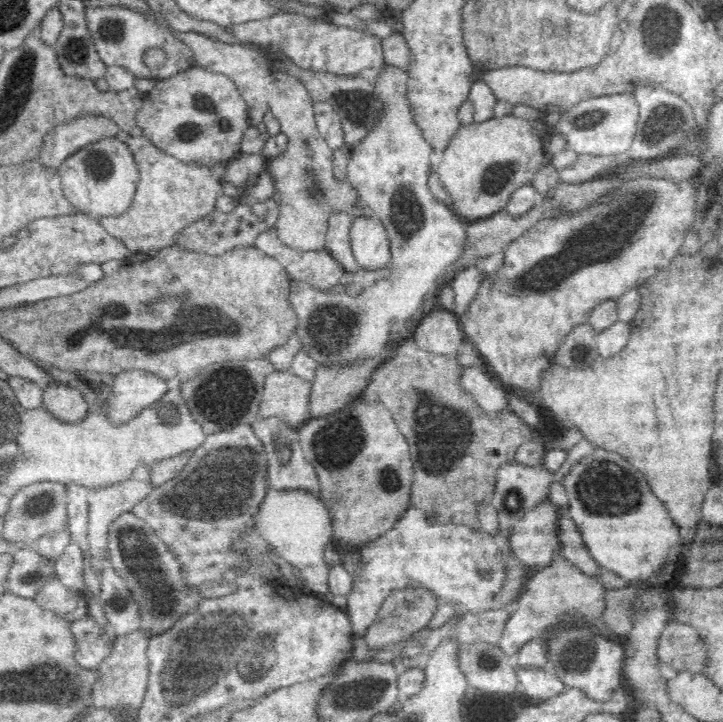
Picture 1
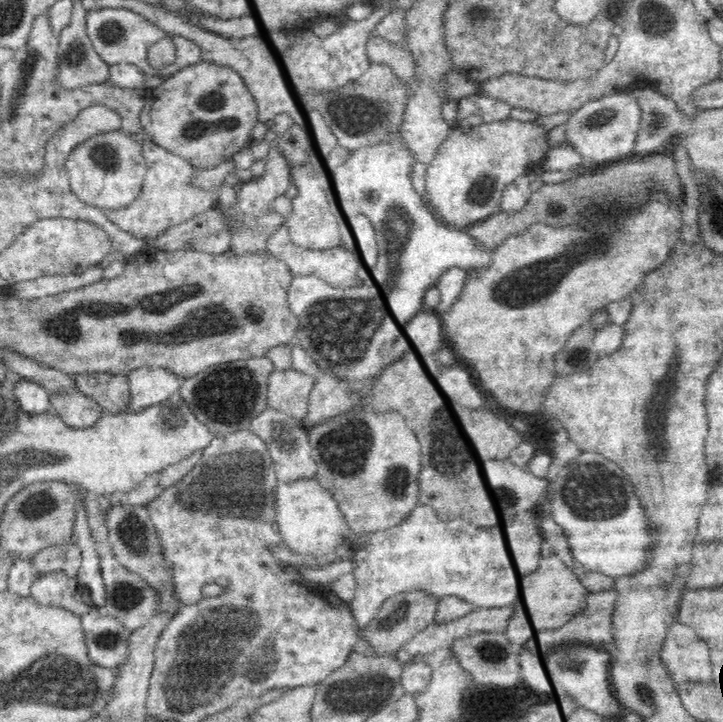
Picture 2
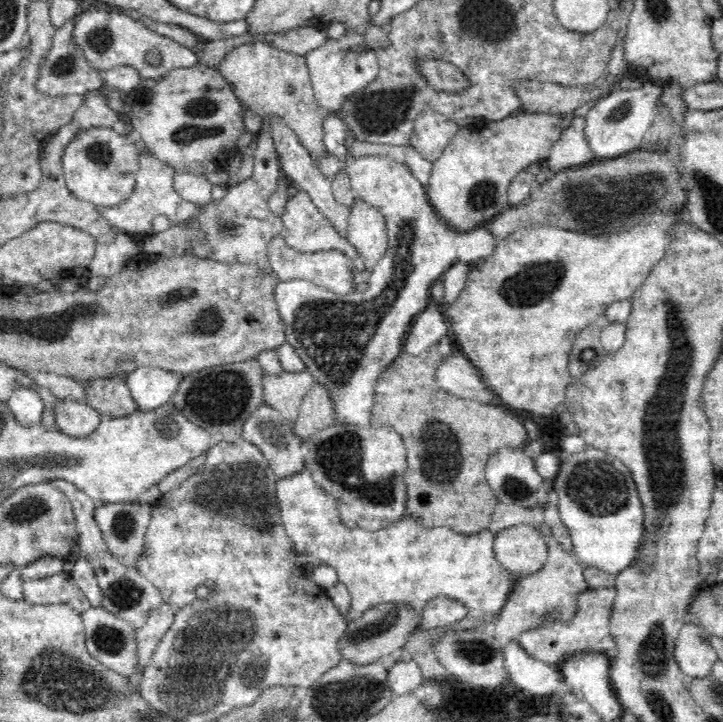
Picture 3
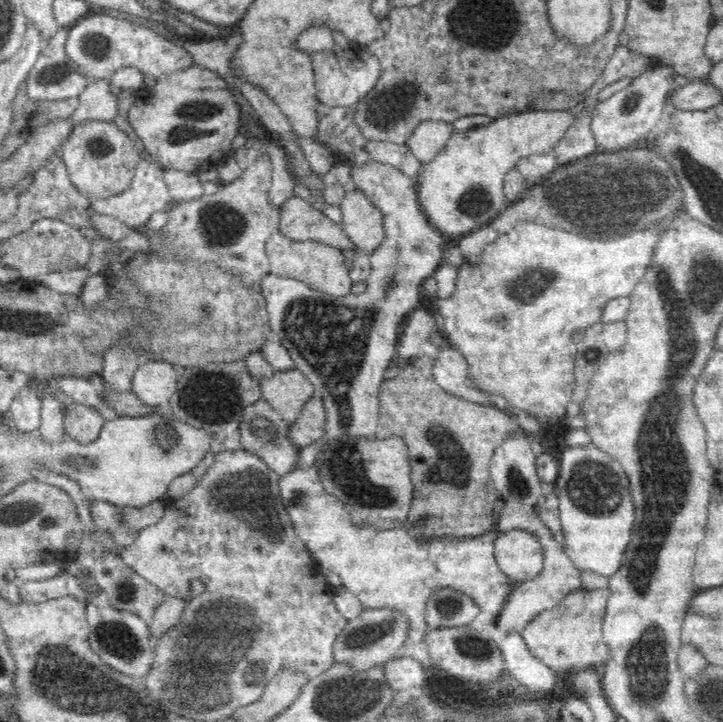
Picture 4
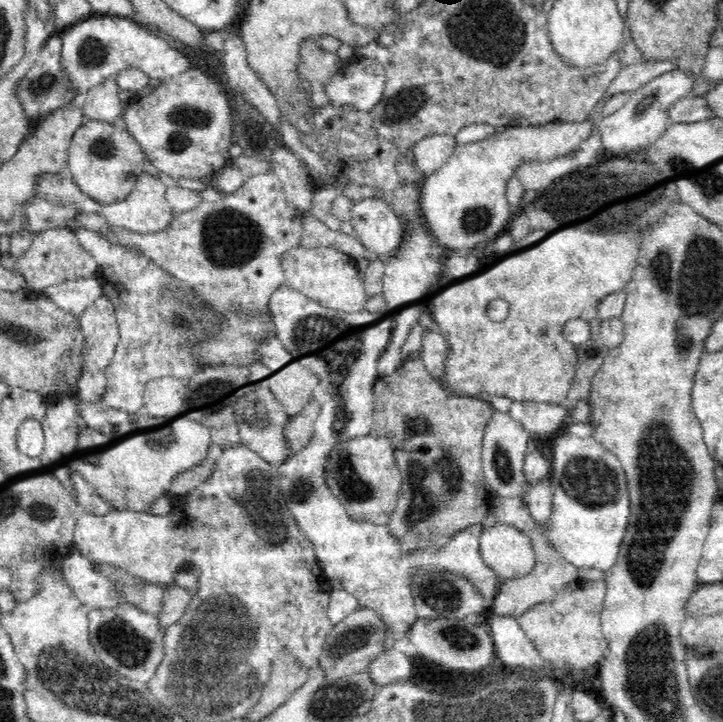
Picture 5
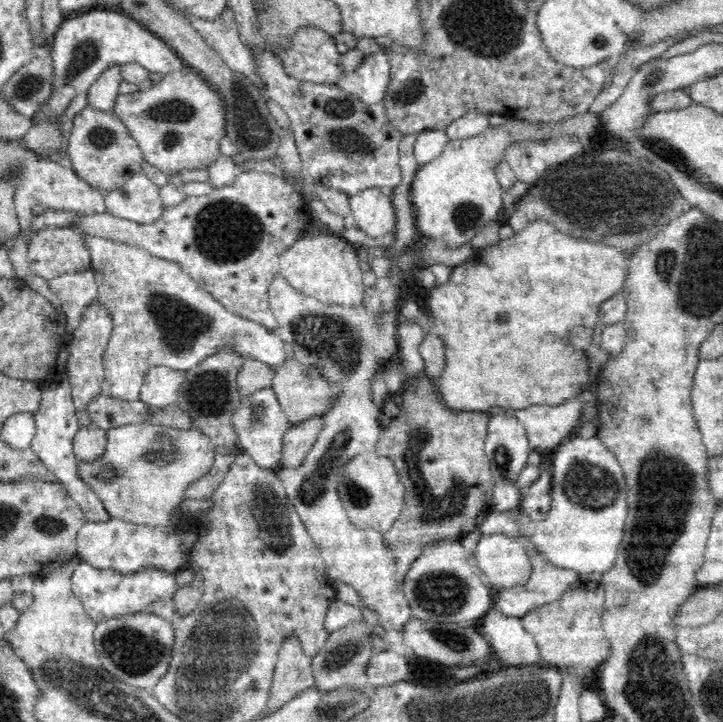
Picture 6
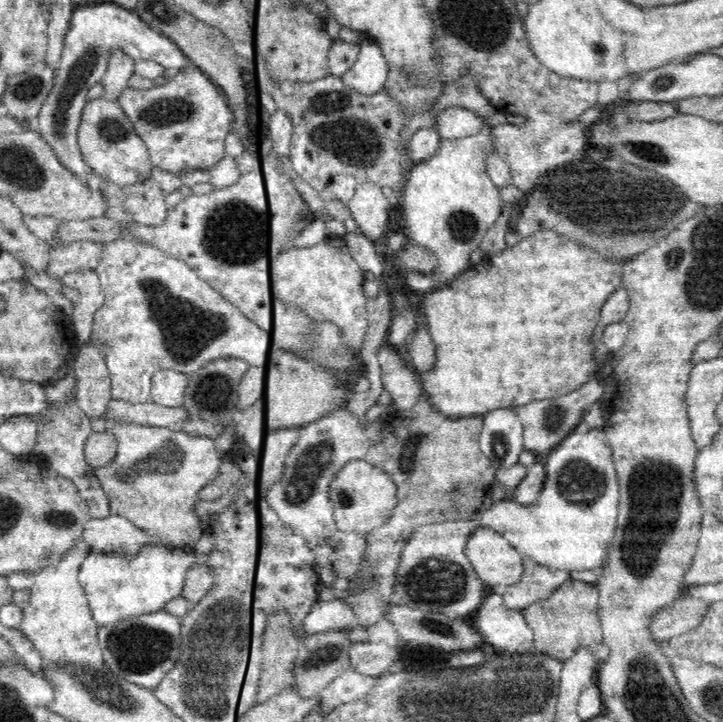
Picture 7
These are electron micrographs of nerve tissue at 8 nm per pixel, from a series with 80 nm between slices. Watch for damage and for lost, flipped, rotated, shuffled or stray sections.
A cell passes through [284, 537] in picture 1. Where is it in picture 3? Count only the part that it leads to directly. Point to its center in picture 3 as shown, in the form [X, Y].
[445, 576]

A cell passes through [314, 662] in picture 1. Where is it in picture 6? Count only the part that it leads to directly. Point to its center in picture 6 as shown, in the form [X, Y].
[265, 581]

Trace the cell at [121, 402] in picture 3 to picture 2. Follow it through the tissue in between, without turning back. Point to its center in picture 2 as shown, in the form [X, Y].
[110, 391]

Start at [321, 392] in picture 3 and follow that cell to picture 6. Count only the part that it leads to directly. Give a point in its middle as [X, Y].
[299, 440]

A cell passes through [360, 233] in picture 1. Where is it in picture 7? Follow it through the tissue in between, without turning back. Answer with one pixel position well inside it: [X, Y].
[370, 209]

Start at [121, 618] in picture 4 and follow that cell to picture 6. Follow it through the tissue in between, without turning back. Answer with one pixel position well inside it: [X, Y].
[138, 649]

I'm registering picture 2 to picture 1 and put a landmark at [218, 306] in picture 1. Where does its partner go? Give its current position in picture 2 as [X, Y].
[224, 304]

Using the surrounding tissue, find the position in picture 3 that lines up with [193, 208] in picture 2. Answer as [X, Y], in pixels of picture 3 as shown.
[186, 211]

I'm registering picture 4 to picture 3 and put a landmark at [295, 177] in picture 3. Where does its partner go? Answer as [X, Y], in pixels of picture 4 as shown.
[291, 174]

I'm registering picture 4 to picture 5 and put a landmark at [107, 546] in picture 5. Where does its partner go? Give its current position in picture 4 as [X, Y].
[112, 552]

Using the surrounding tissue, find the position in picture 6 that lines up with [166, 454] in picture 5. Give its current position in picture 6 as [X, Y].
[170, 463]

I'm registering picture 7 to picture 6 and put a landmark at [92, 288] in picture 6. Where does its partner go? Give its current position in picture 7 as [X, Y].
[100, 291]

